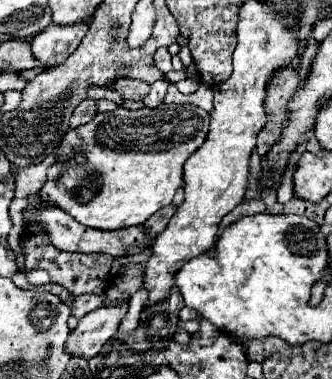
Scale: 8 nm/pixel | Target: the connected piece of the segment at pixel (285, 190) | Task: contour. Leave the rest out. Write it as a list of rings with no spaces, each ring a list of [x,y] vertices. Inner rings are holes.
[[[294,152],[294,154],[292,154],[290,166],[288,166],[288,170],[284,172],[282,182],[280,182],[278,190],[276,190],[276,194],[278,194],[278,204],[282,204],[282,206],[288,204],[288,202],[292,200],[292,196],[294,196],[294,188],[292,188],[292,172],[294,172],[294,164],[296,164],[298,156],[300,156],[300,152]]]

